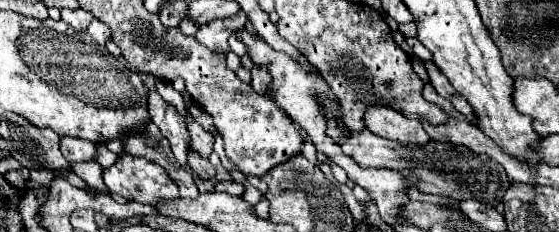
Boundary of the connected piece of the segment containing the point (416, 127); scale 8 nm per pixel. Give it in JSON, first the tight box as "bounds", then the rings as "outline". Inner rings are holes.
{"bounds":[364,105,430,145],"outline":[[[368,105],[364,111],[364,125],[374,135],[382,135],[386,139],[396,139],[406,143],[424,145],[430,137],[422,129],[422,123],[416,119],[408,119],[402,113],[386,107],[386,105]]]}

